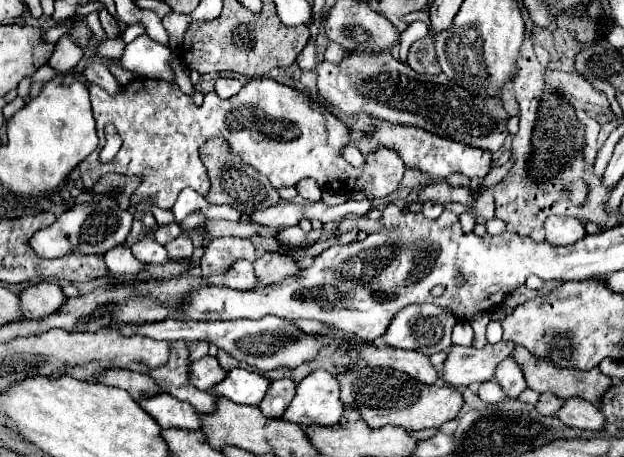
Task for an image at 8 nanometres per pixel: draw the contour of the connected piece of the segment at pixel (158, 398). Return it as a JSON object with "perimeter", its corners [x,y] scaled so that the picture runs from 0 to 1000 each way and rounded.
{"perimeter":[[[269,860],[247,864],[244,873],[228,873],[224,891],[231,891],[231,899],[237,899],[256,926],[260,939],[272,939],[272,934],[301,939],[301,943],[324,939],[321,904],[308,895],[301,882]]]}

